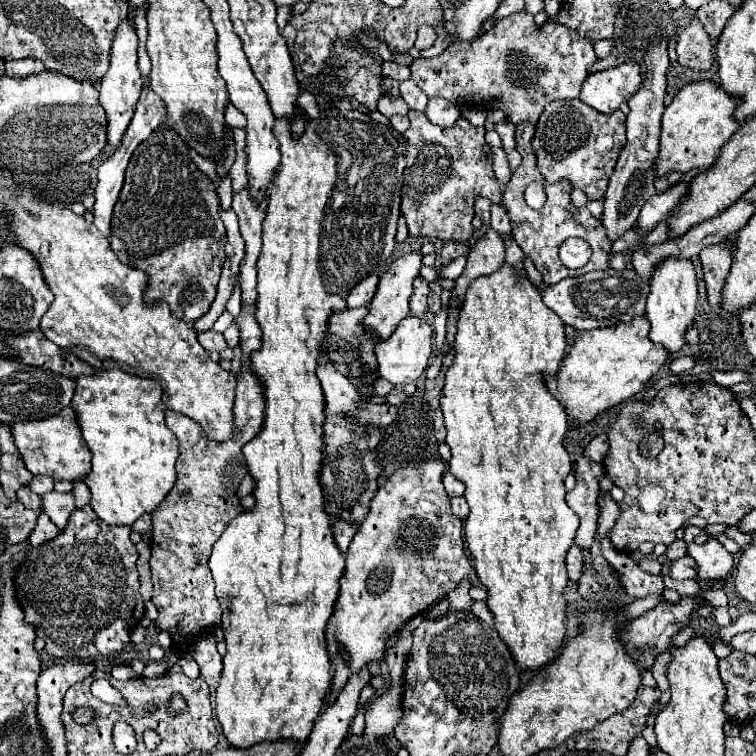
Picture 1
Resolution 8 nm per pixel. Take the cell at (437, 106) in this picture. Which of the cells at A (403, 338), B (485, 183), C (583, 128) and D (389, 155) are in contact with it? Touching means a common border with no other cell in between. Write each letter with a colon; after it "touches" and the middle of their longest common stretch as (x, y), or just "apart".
A: apart
B: touches (439, 125)
C: apart
D: apart

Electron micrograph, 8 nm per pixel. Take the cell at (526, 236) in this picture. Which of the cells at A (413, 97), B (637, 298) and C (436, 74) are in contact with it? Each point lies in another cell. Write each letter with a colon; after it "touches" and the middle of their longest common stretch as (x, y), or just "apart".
A: apart
B: touches (575, 276)
C: touches (526, 121)

